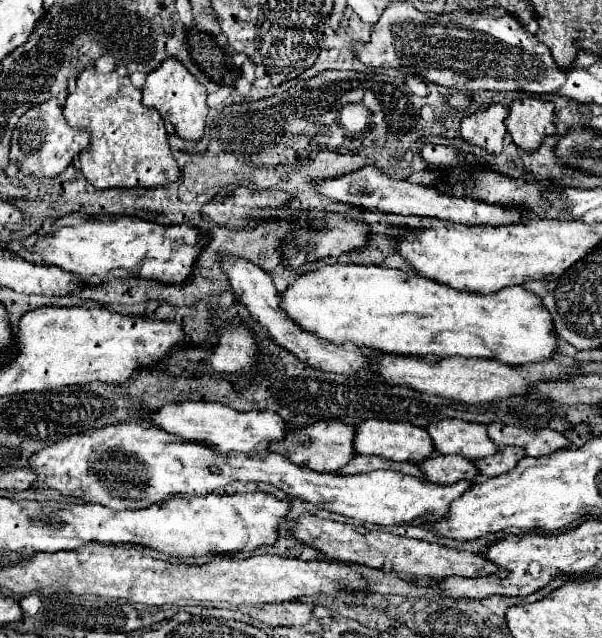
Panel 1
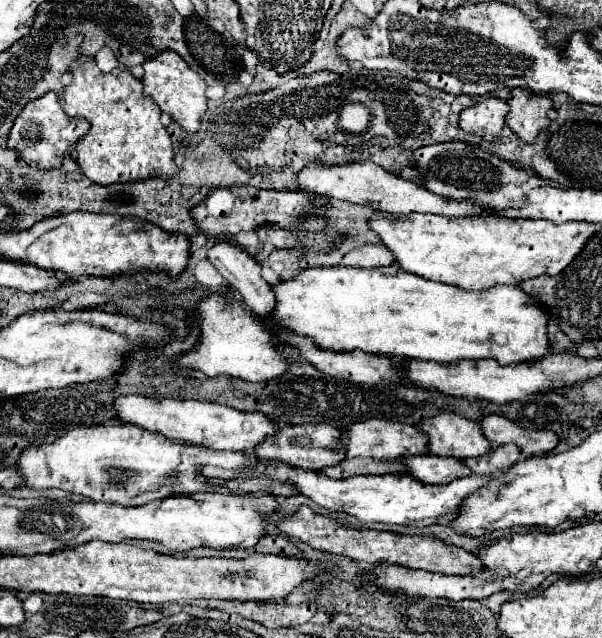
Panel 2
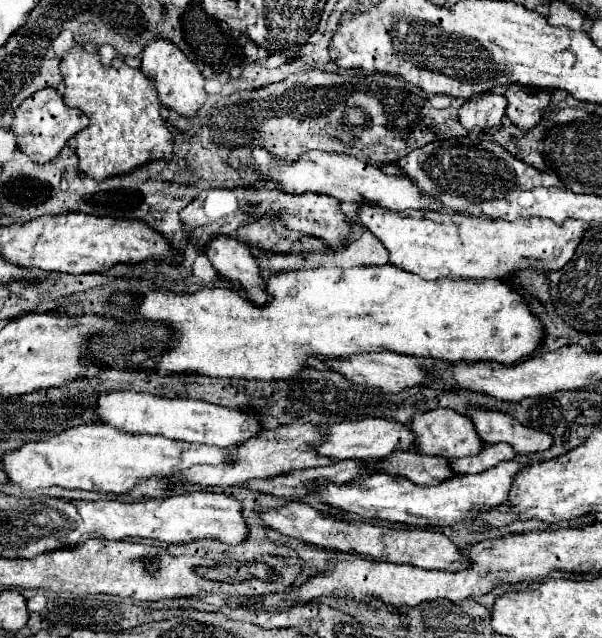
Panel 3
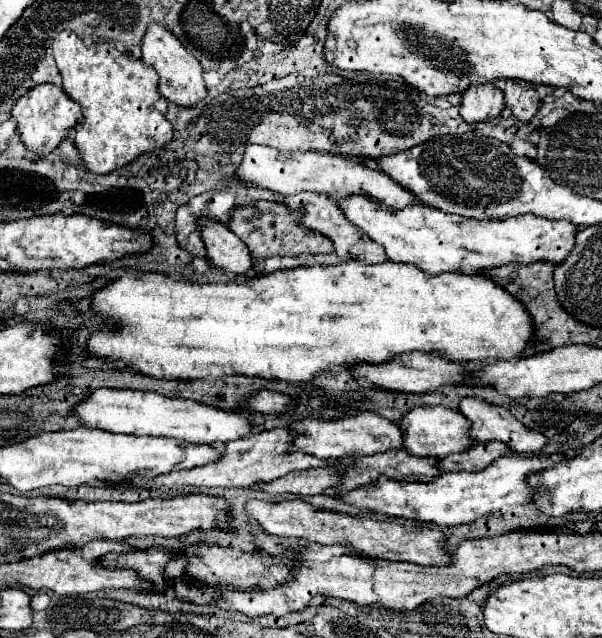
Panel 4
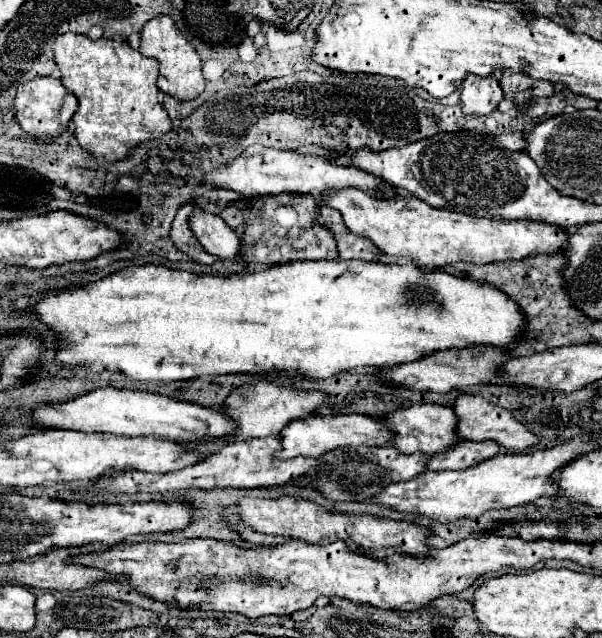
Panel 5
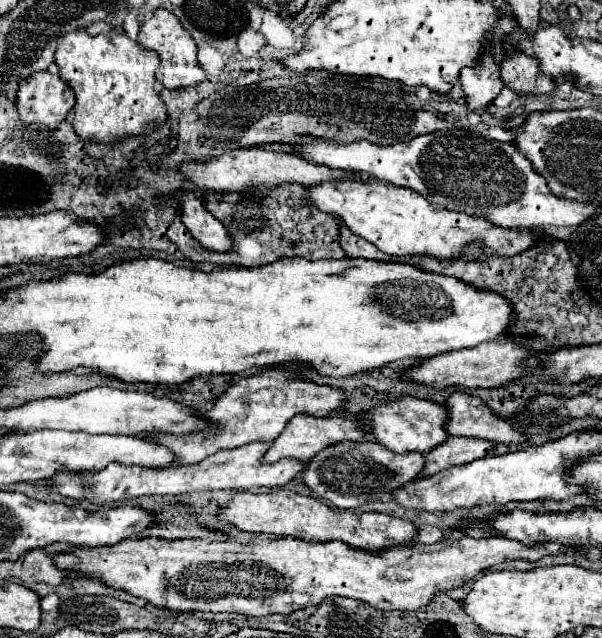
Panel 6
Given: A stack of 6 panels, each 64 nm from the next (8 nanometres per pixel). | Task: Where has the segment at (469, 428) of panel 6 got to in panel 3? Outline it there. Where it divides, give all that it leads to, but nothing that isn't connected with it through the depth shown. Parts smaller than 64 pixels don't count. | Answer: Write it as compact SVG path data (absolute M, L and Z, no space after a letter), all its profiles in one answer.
M476 410L468 414L476 426L478 436L486 444L508 442L518 454L534 454L544 452L552 446L552 436L540 430L532 430L522 426L514 416L504 412L484 412Z

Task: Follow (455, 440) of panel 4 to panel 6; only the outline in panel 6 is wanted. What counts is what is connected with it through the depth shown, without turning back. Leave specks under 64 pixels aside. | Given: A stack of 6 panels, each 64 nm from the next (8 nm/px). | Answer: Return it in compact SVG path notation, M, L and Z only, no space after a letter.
M412 396L400 398L400 402L392 402L386 406L380 406L376 410L370 410L360 418L362 424L368 424L372 428L372 436L376 436L376 442L388 446L396 454L406 454L406 452L430 452L442 442L446 442L448 432L448 408L440 406L436 402L428 400L416 400Z

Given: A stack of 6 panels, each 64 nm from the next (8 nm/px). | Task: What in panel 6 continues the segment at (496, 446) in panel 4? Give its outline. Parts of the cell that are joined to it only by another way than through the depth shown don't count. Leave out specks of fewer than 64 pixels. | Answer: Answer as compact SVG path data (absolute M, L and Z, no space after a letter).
M450 436L444 444L434 448L430 454L426 454L424 470L420 476L432 476L436 472L442 472L452 466L464 466L472 460L484 458L492 452L494 444L480 438L458 438Z

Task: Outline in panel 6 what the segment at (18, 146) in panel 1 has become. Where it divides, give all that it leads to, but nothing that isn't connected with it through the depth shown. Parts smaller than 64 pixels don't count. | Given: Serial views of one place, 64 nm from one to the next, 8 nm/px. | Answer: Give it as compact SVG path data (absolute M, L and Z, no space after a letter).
M36 72L18 84L18 96L16 96L16 110L20 116L20 122L24 126L42 126L48 130L56 130L60 122L66 120L68 112L74 108L76 98L74 92L64 84L64 80L52 72Z

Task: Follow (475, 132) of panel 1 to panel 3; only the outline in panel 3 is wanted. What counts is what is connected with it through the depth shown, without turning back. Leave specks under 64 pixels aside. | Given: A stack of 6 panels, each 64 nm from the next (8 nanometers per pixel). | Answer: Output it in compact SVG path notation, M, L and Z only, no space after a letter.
M480 94L474 100L470 100L468 104L464 104L458 112L460 124L466 130L472 128L480 128L480 130L488 130L488 128L498 128L502 126L502 118L506 112L506 98L500 94Z

